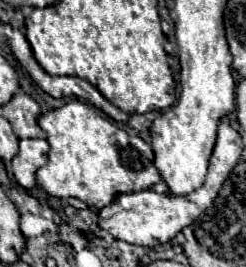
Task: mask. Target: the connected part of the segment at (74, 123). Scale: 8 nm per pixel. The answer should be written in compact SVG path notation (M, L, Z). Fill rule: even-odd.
M73 100L43 114L39 126L47 132L51 150L49 162L37 170L37 184L55 198L75 196L89 208L101 210L119 194L141 192L161 180L153 164L153 148L139 136L127 134L95 106Z

